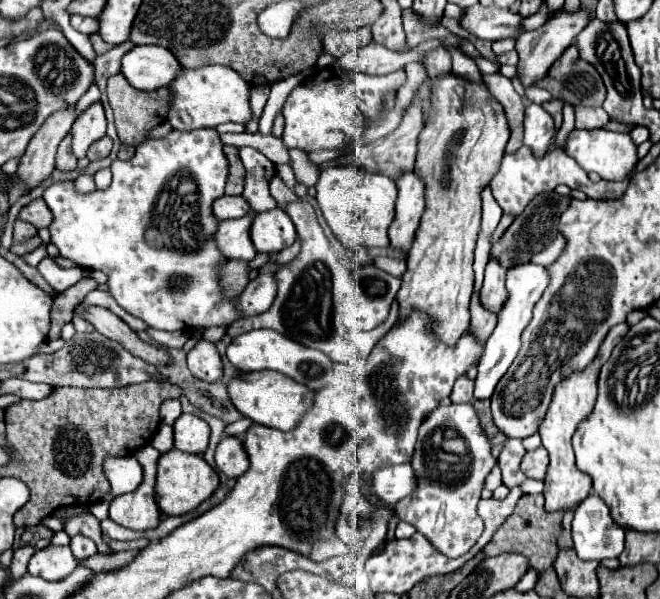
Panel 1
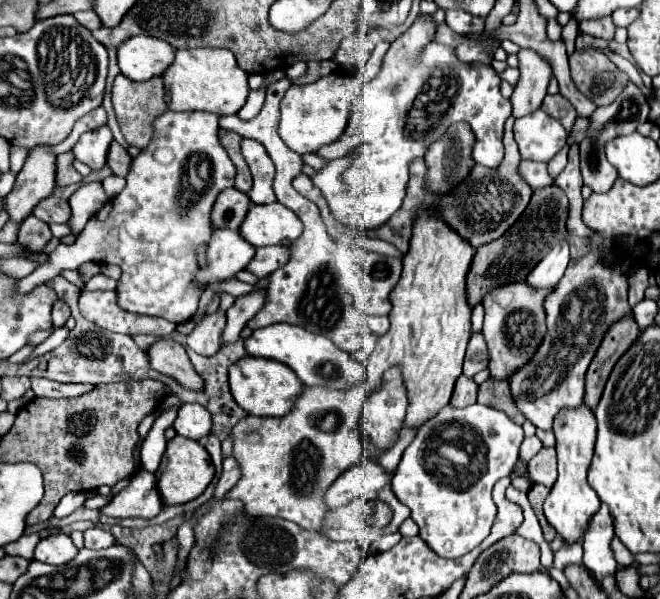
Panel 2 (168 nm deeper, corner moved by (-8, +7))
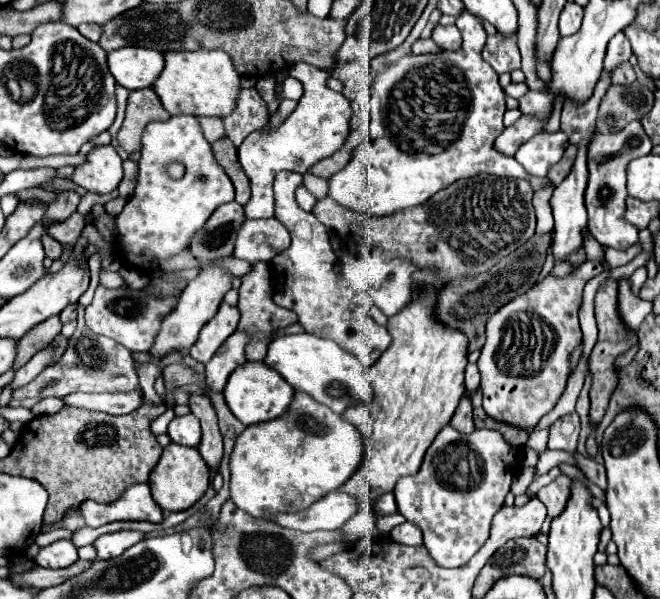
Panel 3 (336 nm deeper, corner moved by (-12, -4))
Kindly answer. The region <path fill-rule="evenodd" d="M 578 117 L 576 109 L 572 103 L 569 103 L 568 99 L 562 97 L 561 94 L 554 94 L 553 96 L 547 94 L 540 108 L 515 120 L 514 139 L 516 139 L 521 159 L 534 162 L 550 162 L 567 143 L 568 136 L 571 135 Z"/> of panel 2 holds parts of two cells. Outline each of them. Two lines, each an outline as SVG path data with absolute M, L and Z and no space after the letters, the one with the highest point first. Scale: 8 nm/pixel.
M547 94L547 96L544 97L541 107L542 110L550 114L552 118L556 118L556 120L564 126L566 133L571 135L574 123L579 116L577 116L576 109L572 103L569 103L568 99L562 97L561 94L554 94L553 96Z
M542 107L516 119L513 131L521 159L534 162L550 162L569 136L564 126Z

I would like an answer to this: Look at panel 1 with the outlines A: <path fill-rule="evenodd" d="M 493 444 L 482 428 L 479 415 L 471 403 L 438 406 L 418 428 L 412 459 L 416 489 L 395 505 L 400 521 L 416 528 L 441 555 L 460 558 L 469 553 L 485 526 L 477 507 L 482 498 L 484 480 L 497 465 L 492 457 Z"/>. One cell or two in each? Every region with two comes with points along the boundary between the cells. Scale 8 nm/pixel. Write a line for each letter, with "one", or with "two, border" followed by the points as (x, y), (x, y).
A: one

